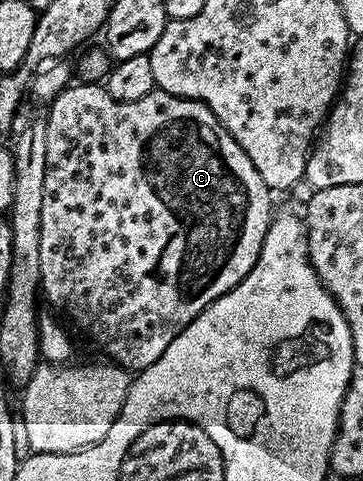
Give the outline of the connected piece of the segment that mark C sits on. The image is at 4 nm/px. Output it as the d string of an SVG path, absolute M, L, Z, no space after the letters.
M71 84L66 89L61 90L49 103L50 110L44 115L46 124L46 167L44 168L44 204L40 204L40 294L43 299L46 298L59 310L57 313L63 319L71 318L74 326L82 334L87 334L104 353L107 354L111 363L117 364L127 372L141 372L152 364L156 364L156 360L160 360L160 356L164 356L164 348L168 348L168 344L172 344L172 340L176 340L176 336L180 336L180 332L184 332L184 328L188 328L188 324L192 324L192 320L196 320L196 316L200 316L200 312L204 312L204 308L208 308L220 296L224 296L232 288L236 288L236 284L240 284L250 273L256 264L256 260L262 251L264 244L264 236L270 227L270 219L272 217L272 209L270 210L270 197L272 191L270 187L264 184L264 180L260 176L260 172L256 172L256 168L252 164L252 160L248 160L248 156L244 152L244 148L240 148L240 144L236 144L236 140L230 133L220 124L220 120L216 120L216 116L210 111L203 102L194 102L190 98L181 98L175 94L169 94L160 89L154 89L148 96L144 96L144 100L132 100L131 102L121 102L120 100L112 100L112 96L105 88L98 84Z

